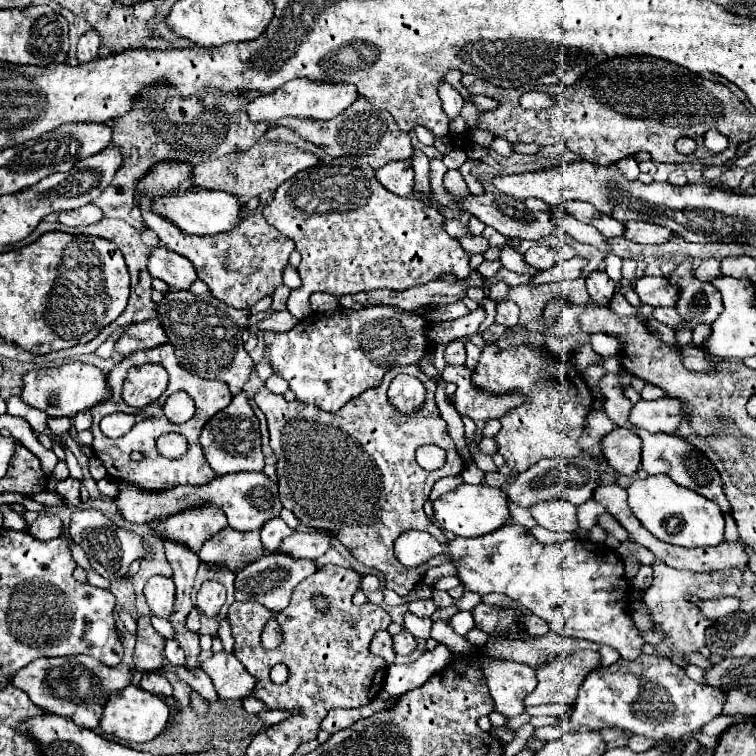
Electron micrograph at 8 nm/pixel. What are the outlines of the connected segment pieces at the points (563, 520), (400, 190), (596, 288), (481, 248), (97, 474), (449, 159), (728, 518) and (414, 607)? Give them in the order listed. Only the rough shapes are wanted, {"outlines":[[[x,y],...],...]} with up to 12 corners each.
{"outlines":[[[565,499],[531,507],[549,531],[575,533],[577,507]],[[405,161],[377,169],[379,183],[401,197],[411,195],[415,173]],[[591,271],[587,291],[599,305],[609,305],[615,283],[605,271]],[[482,236],[462,237],[469,253],[485,253],[489,243]],[[96,456],[89,460],[89,472],[96,481],[107,476]],[[452,149],[442,161],[448,169],[459,169],[466,161],[464,150]],[[730,513],[724,514],[724,541],[735,541],[737,525]],[[431,599],[411,601],[409,611],[429,617],[437,611]]]}

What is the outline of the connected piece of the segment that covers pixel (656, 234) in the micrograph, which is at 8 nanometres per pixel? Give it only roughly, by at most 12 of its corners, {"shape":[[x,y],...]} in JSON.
{"shape":[[623,223],[635,243],[665,243],[673,237],[655,223]]}

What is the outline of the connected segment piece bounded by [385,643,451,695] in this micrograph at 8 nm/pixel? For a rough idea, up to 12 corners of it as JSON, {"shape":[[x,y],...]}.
{"shape":[[439,643],[413,663],[391,665],[385,691],[391,695],[427,683],[451,663]]}

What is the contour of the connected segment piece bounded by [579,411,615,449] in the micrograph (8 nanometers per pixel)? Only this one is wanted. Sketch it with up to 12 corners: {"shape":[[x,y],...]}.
{"shape":[[603,411],[589,413],[581,447],[597,447],[615,429]]}

